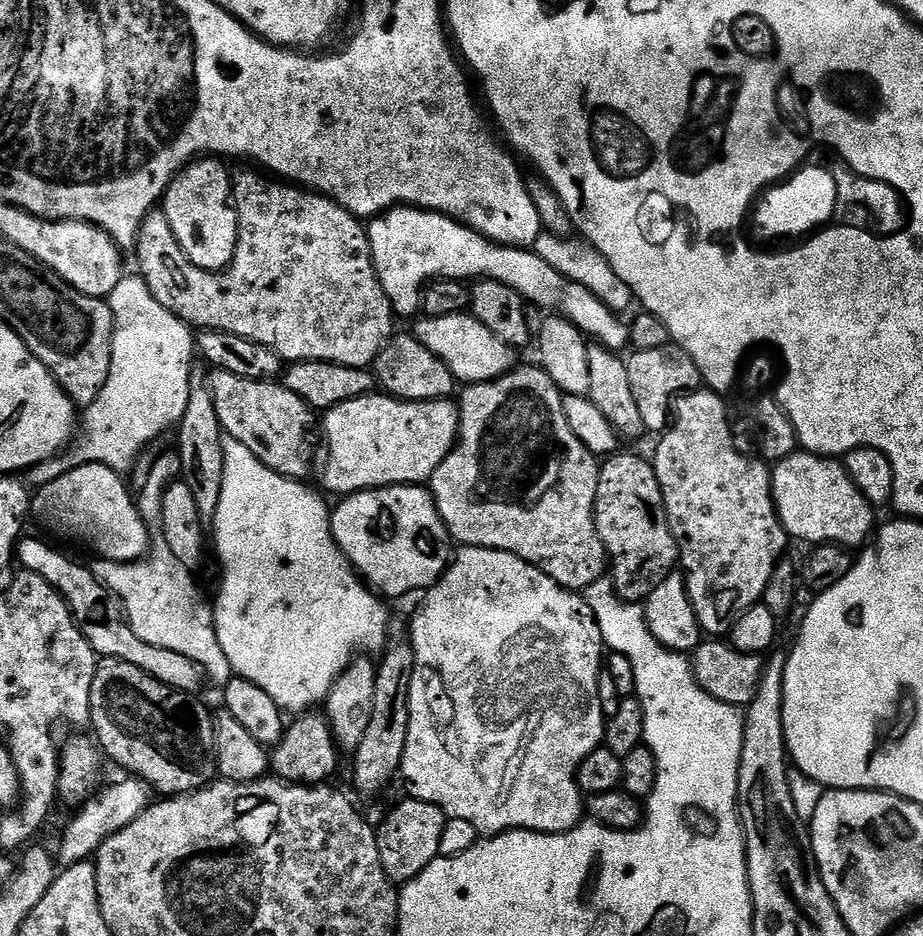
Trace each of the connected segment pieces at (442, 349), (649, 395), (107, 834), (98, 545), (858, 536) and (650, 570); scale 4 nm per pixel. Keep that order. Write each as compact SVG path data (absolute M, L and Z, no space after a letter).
M467 311L445 316L424 316L415 321L414 335L430 354L438 354L442 362L452 371L452 376L461 385L481 384L487 380L497 380L517 367L517 353L506 342L502 342L478 318Z
M670 342L658 350L633 351L631 355L632 357L629 355L626 360L628 377L630 378L630 390L634 394L634 402L638 402L638 411L642 413L644 427L649 433L663 433L669 427L670 409L673 407L677 397L681 394L697 391L701 387L700 367L696 365L694 358L690 358L690 354L686 354L686 350L682 350L679 344L675 342Z
M124 778L117 784L112 784L108 789L97 791L95 795L83 802L81 811L68 824L68 829L60 836L60 852L58 860L61 865L82 864L89 858L95 857L96 851L118 830L122 830L138 818L150 803L150 789L142 780L135 778Z
M83 464L62 478L54 478L44 488L35 489L31 515L40 524L61 528L93 548L97 557L118 563L139 560L149 551L149 525L140 517L133 493L124 485L125 477L105 464Z
M797 450L775 461L771 473L772 501L776 504L776 513L780 515L780 525L793 541L809 540L812 546L853 546L863 545L873 535L873 505L868 503L862 490L854 486L850 474L839 459Z
M617 451L600 464L596 532L604 543L616 595L629 602L643 602L677 567L680 551L665 524L664 499L655 463L624 451Z

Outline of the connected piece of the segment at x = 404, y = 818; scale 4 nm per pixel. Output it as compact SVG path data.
M405 798L381 824L378 824L378 854L393 884L409 884L414 878L418 878L418 874L422 874L422 870L426 870L426 866L430 866L430 862L434 862L440 856L445 823L446 817L438 805Z

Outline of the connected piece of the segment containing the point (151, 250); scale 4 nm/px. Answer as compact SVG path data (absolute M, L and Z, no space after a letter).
M255 171L234 176L232 194L238 218L238 246L232 263L222 272L194 266L182 246L178 246L164 211L149 212L136 235L134 255L140 263L139 275L144 277L146 286L150 286L150 294L154 294L170 314L193 329L238 334L250 342L265 344L284 362L325 360L355 368L375 365L377 354L394 335L394 313L386 290L382 290L382 282L378 282L368 230L361 217L326 195L313 194L288 182L277 182L263 171Z

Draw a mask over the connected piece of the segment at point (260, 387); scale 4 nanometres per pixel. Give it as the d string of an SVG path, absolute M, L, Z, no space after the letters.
M219 370L213 371L207 381L221 429L242 442L270 470L303 481L312 468L316 440L318 444L318 416L314 409L280 382L251 380Z

